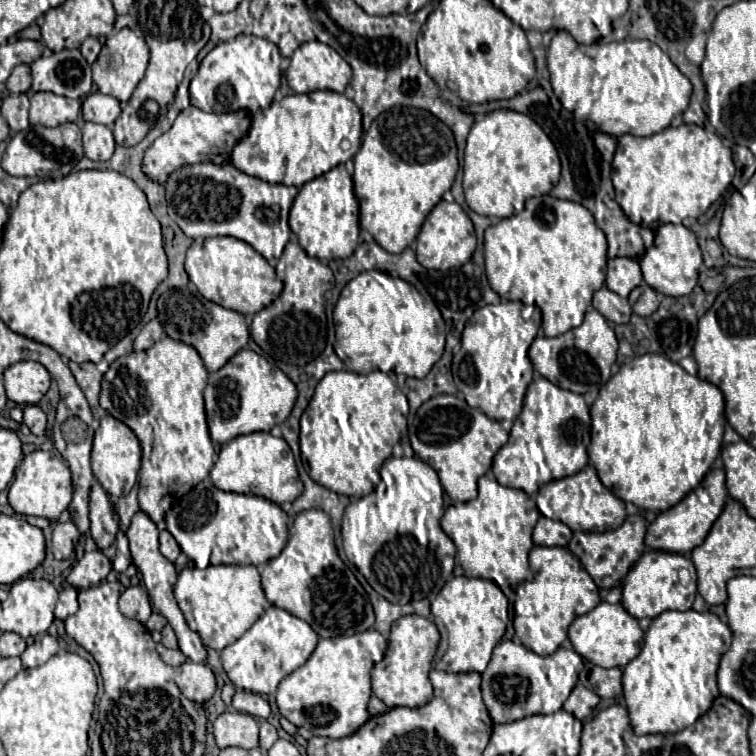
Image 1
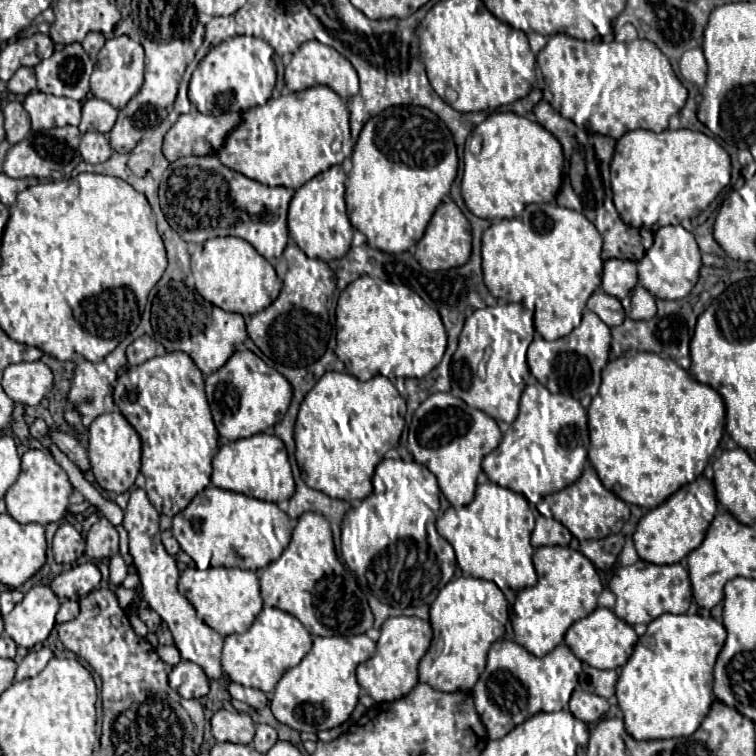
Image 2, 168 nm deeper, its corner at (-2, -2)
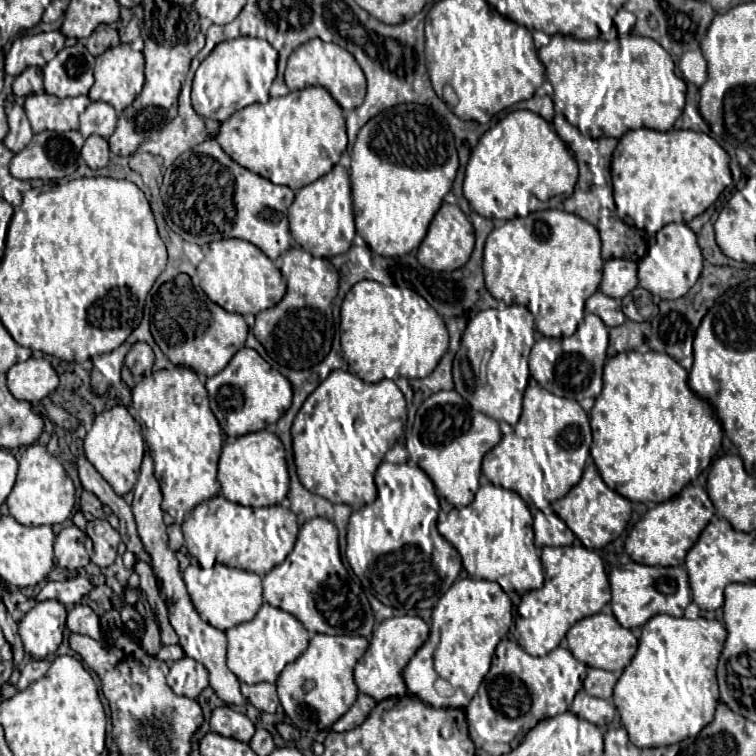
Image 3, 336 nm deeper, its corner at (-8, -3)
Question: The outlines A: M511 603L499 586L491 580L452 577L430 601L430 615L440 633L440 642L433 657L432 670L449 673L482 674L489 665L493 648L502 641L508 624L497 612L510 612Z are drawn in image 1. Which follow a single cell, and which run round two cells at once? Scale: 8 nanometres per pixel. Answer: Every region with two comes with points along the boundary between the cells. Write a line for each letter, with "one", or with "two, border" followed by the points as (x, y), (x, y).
A: one

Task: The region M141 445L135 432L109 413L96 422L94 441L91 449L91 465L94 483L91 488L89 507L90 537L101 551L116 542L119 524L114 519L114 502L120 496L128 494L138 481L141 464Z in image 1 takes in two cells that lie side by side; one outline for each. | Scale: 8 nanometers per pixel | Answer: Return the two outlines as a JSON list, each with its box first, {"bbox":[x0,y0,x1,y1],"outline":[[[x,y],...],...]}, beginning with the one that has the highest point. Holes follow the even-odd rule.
[{"bbox":[91,413,141,501],"outline":[[[109,413],[96,422],[94,441],[91,449],[91,465],[94,479],[99,481],[111,500],[115,501],[120,496],[128,494],[133,485],[138,481],[141,464],[141,445],[135,432],[120,420],[116,420]]]},{"bbox":[88,480,119,551],"outline":[[[95,480],[92,485],[88,507],[90,537],[93,538],[95,546],[103,551],[116,542],[119,524],[114,519],[114,502],[99,481]]]}]

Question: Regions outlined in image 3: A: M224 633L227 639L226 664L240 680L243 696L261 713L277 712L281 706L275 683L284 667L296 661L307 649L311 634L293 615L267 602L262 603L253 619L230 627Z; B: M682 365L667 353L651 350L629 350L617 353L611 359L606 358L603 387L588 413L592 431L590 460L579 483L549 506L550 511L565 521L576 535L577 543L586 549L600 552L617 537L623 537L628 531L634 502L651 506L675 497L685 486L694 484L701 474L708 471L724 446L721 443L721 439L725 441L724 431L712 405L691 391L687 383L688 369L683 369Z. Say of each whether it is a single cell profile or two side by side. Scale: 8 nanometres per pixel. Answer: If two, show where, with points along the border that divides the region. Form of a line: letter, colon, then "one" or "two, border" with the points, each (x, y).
A: two, border (240, 682), (268, 681), (274, 683)
B: two, border (589, 460), (596, 467), (602, 480), (632, 503)

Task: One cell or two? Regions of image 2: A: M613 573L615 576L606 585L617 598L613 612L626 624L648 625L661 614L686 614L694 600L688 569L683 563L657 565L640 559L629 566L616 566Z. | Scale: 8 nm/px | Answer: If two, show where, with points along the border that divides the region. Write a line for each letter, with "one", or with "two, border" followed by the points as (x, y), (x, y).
A: one

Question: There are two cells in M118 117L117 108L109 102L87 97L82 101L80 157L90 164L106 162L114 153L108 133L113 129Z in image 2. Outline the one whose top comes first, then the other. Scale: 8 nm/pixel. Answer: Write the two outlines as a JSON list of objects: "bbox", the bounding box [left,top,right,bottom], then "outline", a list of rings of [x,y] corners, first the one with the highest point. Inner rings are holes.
[{"bbox":[78,96,117,134],"outline":[[[89,96],[82,101],[82,118],[78,128],[81,133],[97,131],[108,134],[117,117],[117,108],[105,100]]]},{"bbox":[79,131,114,164],"outline":[[[97,131],[82,133],[79,150],[81,160],[90,164],[106,162],[114,153],[108,134]]]}]

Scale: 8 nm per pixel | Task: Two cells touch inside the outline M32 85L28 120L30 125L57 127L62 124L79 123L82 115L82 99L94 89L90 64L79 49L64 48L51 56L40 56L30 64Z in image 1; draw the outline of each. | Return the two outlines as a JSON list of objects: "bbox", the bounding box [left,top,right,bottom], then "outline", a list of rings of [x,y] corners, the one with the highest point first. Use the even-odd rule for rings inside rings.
[{"bbox":[30,48,94,100],"outline":[[[64,48],[51,56],[40,56],[30,64],[31,93],[53,92],[82,100],[94,89],[90,64],[79,49]]]},{"bbox":[29,92,82,127],"outline":[[[34,92],[29,94],[30,125],[57,127],[62,124],[79,123],[82,115],[82,101],[53,92]]]}]

